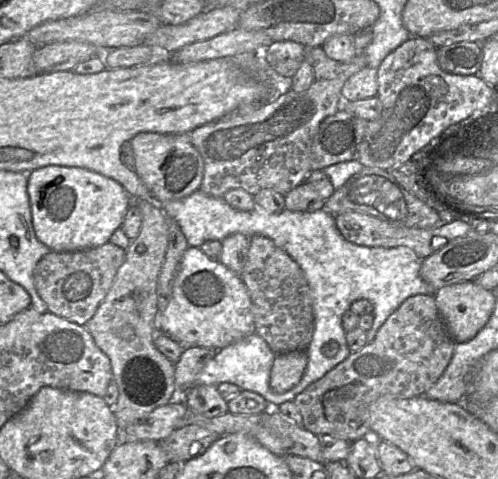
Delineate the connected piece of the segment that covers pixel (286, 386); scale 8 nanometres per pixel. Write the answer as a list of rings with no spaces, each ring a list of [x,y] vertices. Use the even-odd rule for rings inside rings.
[[[305,350],[276,355],[270,374],[272,391],[281,394],[290,390],[302,378],[306,366],[307,354]]]

